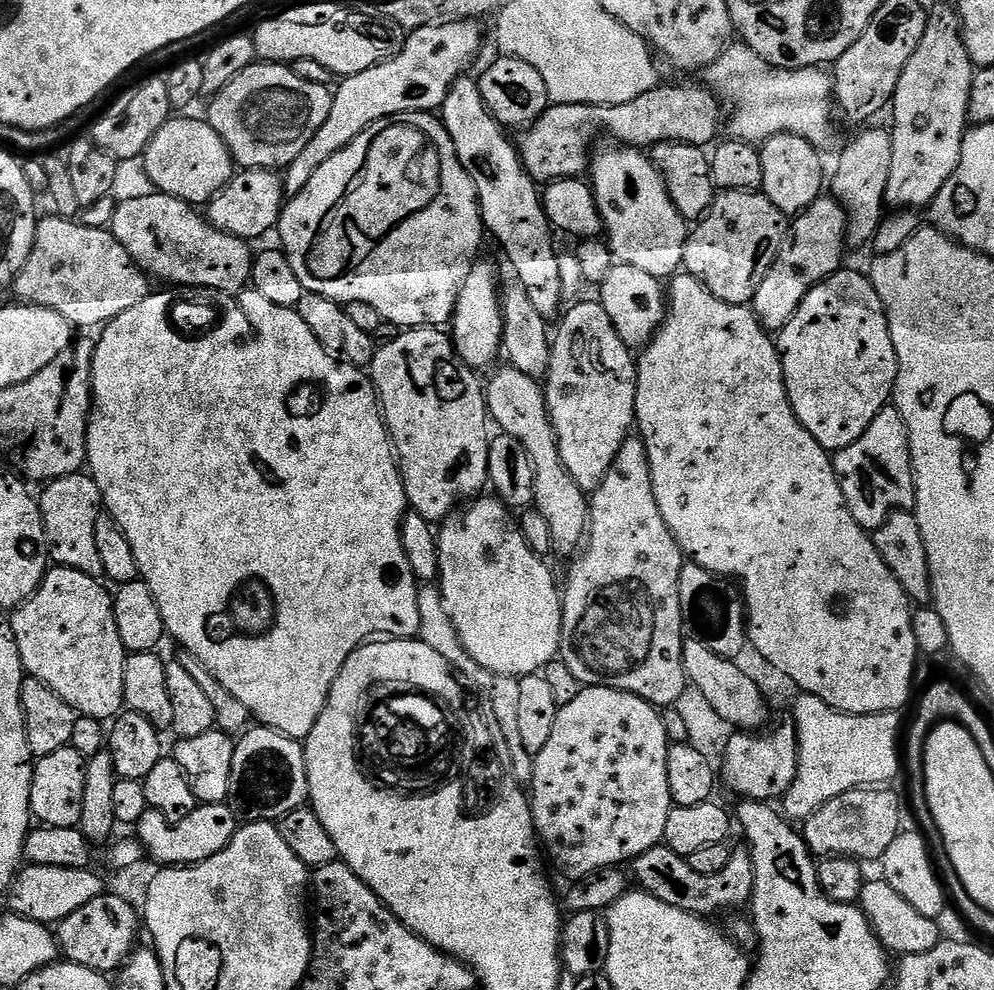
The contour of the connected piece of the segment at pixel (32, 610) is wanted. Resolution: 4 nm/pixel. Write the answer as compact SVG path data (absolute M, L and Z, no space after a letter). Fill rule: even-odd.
M49 567L38 590L11 613L10 623L25 673L54 690L77 714L108 722L125 707L126 649L118 638L113 593L100 583L78 570Z

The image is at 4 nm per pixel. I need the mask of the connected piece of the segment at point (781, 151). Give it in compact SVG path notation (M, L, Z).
M792 132L772 136L760 148L763 194L774 202L774 206L778 206L786 218L799 216L825 191L826 172L824 176L824 164L816 152L819 152L817 145L806 142L806 138L798 138Z

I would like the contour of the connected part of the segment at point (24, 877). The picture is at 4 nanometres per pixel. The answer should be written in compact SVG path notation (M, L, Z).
M28 864L16 873L12 887L8 889L6 903L11 911L27 920L49 926L59 925L74 910L82 910L86 902L94 902L94 898L105 895L106 888L98 877L88 868L63 868L62 866L38 866Z

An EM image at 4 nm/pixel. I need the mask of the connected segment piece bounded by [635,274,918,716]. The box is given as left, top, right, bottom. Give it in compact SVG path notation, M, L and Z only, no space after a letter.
M677 274L671 277L670 283L666 288L666 311L664 313L664 320L660 323L660 329L656 332L656 337L648 343L647 348L639 353L638 359L636 360L636 370L637 402L635 427L638 430L640 428L638 436L639 439L644 441L644 445L646 446L646 454L648 455L648 461L650 462L650 482L654 486L654 498L658 502L658 510L662 510L662 518L666 522L670 534L674 534L678 546L691 563L702 566L706 570L710 570L715 576L735 578L742 585L742 595L746 605L746 615L748 618L748 638L751 647L756 647L757 654L760 655L770 667L777 668L790 683L797 684L797 686L800 687L799 691L801 693L822 698L822 702L826 702L834 710L846 713L847 716L873 716L879 712L899 713L899 708L902 707L908 699L910 699L909 701L913 699L912 679L916 676L916 659L918 659L918 653L916 650L916 643L914 642L914 626L912 625L912 613L914 611L913 601L908 599L906 590L902 590L902 582L898 582L898 578L894 578L894 574L890 574L890 566L886 566L886 562L882 562L882 554L878 554L876 543L872 540L871 535L869 535L864 527L862 527L850 514L850 510L846 506L846 498L842 494L842 486L836 477L836 465L833 457L798 422L798 418L794 414L794 410L790 406L788 395L786 394L784 371L782 370L780 349L777 341L773 339L770 333L758 322L758 318L753 314L751 307L743 304L722 302L718 298L714 298L714 294L710 294L710 290L706 290L706 286L702 286L702 282L698 282L693 276Z

